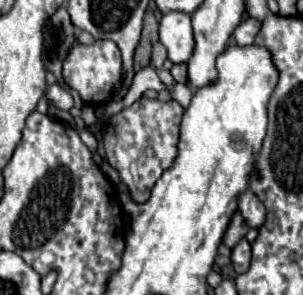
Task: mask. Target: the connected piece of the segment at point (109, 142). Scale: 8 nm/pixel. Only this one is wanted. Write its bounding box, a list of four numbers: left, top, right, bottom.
[103,97,185,203]

